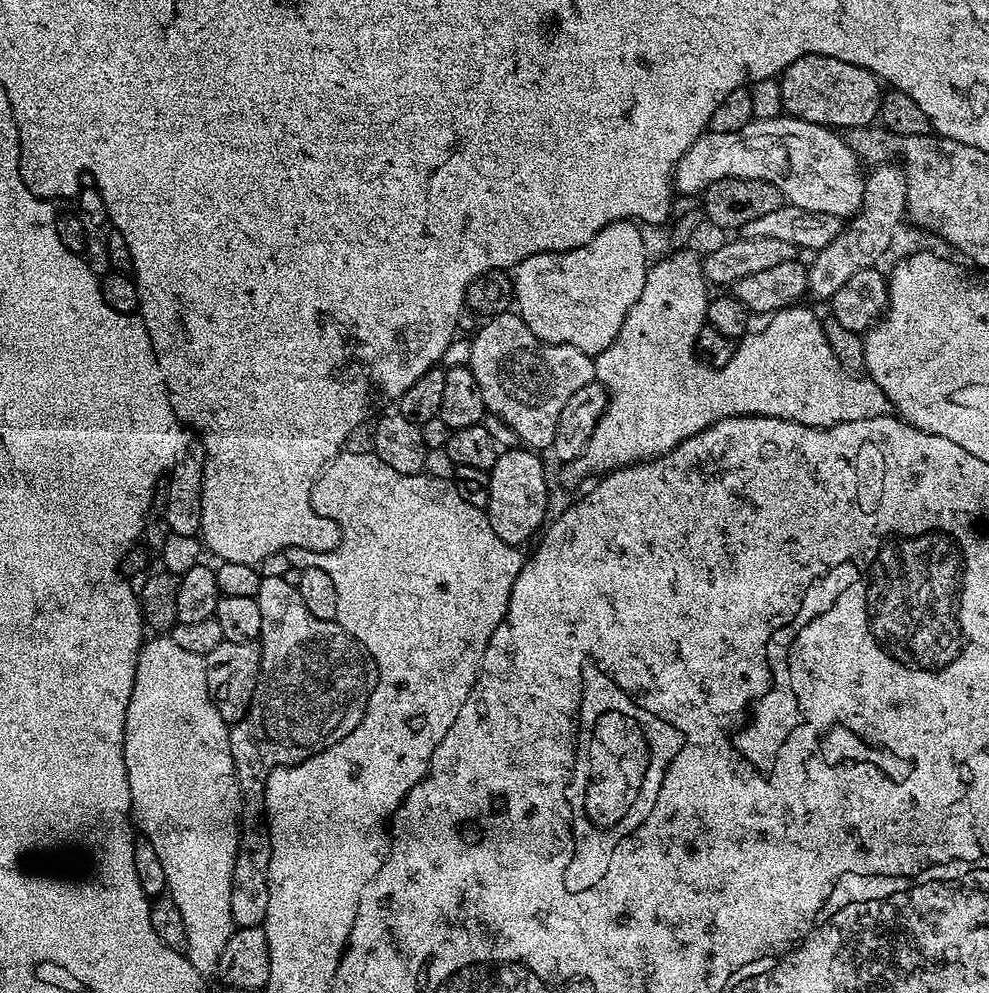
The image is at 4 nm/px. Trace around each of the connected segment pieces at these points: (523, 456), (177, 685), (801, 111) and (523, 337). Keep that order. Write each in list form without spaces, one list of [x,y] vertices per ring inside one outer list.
[[[524,446],[515,447],[509,452],[508,449],[501,451],[498,462],[494,462],[491,472],[487,473],[486,511],[490,526],[494,526],[494,534],[498,534],[502,542],[524,546],[532,535],[535,537],[545,527],[544,515],[548,512],[548,476],[544,473],[544,464],[536,457],[539,455],[535,451]]]
[[[152,638],[140,649],[140,656],[136,660],[136,673],[134,674],[134,690],[130,694],[130,702],[126,710],[124,723],[124,757],[126,758],[126,774],[130,782],[130,798],[132,799],[131,819],[138,829],[139,835],[154,846],[158,858],[162,862],[162,871],[166,874],[166,892],[172,897],[174,906],[178,906],[182,914],[182,922],[186,922],[186,942],[188,943],[187,958],[201,974],[215,973],[218,958],[222,958],[222,950],[226,950],[226,942],[230,942],[234,925],[230,914],[230,890],[232,889],[232,875],[234,862],[238,854],[242,827],[240,828],[240,791],[242,785],[236,774],[234,758],[230,754],[230,738],[228,737],[228,723],[218,714],[214,702],[206,686],[206,670],[204,669],[204,656],[190,653],[176,646],[171,638]]]
[[[811,52],[779,73],[780,106],[787,115],[833,130],[867,128],[879,117],[881,81],[862,66]]]
[[[509,310],[500,316],[485,319],[475,329],[476,337],[471,337],[470,358],[467,367],[472,369],[474,378],[478,378],[478,386],[482,386],[482,398],[485,409],[495,419],[508,427],[509,433],[517,436],[521,445],[532,450],[551,449],[556,441],[558,418],[562,414],[562,406],[582,390],[582,386],[596,380],[596,362],[589,353],[565,344],[547,344],[539,340],[526,326],[526,322],[515,311]]]

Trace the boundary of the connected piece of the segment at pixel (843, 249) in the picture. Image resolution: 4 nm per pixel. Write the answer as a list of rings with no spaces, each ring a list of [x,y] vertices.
[[[889,162],[877,165],[871,172],[865,179],[860,211],[847,221],[838,238],[834,238],[834,242],[830,242],[830,246],[821,252],[815,253],[811,257],[812,264],[807,265],[808,292],[816,300],[831,301],[832,296],[838,294],[838,290],[842,290],[842,286],[846,286],[854,274],[858,274],[858,270],[877,267],[900,228],[900,219],[905,219],[908,199],[903,169]]]

